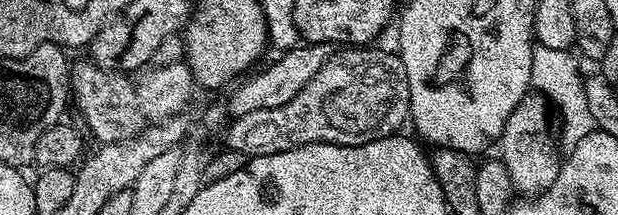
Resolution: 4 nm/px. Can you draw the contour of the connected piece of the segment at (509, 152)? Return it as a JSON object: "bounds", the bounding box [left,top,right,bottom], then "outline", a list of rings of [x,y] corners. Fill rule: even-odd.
{"bounds":[497,94,561,198],"outline":[[[528,94],[516,106],[513,114],[509,114],[505,130],[497,141],[497,156],[503,161],[505,170],[509,170],[512,189],[516,193],[523,192],[519,194],[527,198],[534,198],[553,186],[561,167],[561,156],[555,153],[555,144],[551,141],[551,120],[553,124],[553,112],[547,97]]]}

